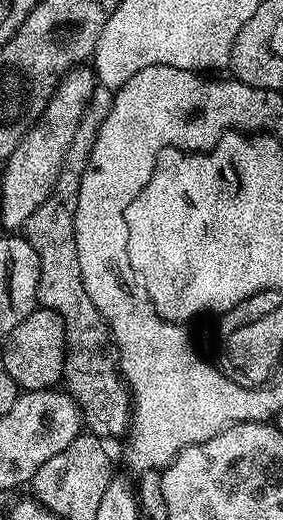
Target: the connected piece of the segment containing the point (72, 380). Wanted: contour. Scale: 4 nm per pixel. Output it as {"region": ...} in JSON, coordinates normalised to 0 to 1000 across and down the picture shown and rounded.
{"region":[[[346,163],[332,173],[293,215],[293,231],[279,231],[279,246],[237,285],[237,300],[223,308],[208,346],[194,346],[194,362],[180,362],[180,377],[166,377],[166,385],[152,385],[152,392],[138,392],[124,408],[110,408],[81,437],[85,456],[124,477],[145,508],[134,583],[155,594],[187,596],[230,617],[244,671],[226,733],[244,735],[240,756],[258,760],[258,767],[283,781],[311,833],[360,846],[459,833],[463,752],[428,715],[420,675],[399,638],[350,592],[336,592],[322,569],[307,569],[307,554],[293,546],[279,515],[279,477],[265,462],[265,408],[279,392],[293,331],[322,308],[350,246],[371,237],[378,215],[392,215],[399,206],[399,185],[403,175],[364,163]]]}

